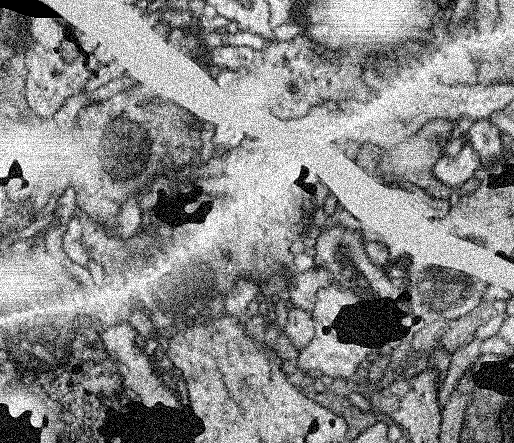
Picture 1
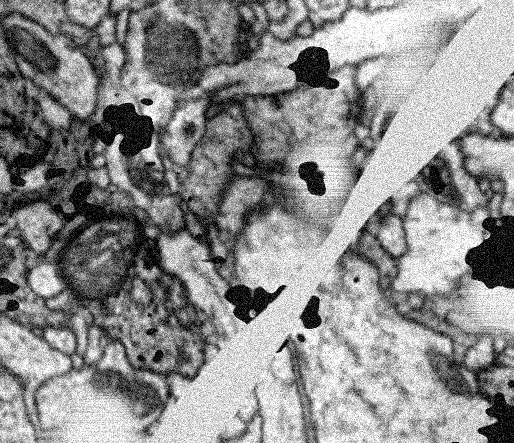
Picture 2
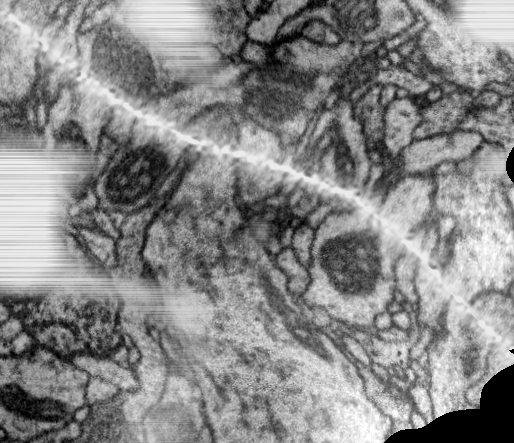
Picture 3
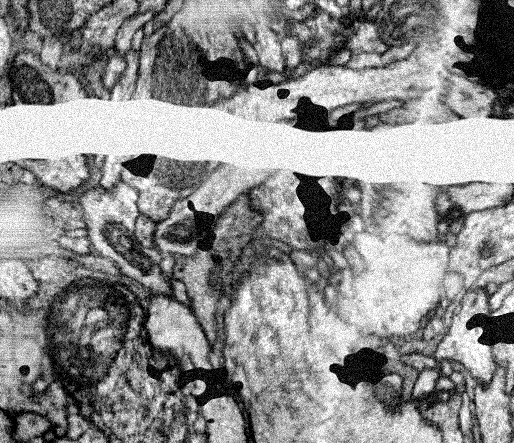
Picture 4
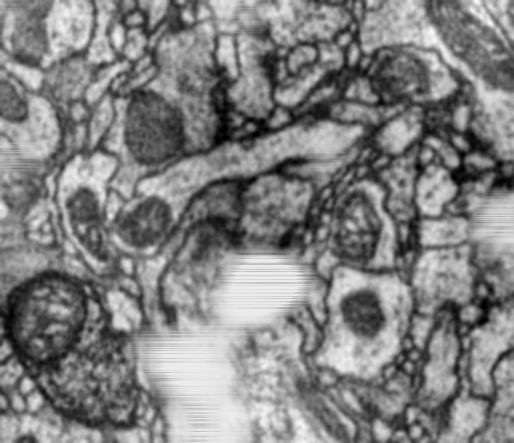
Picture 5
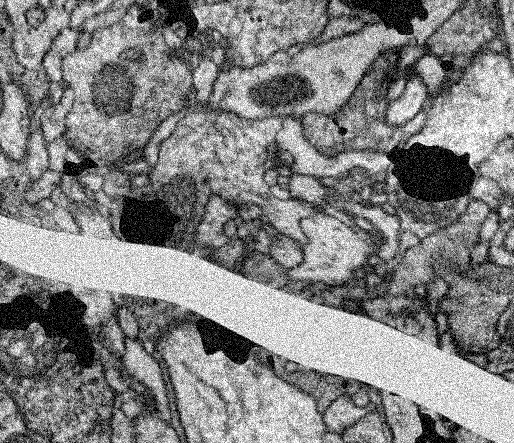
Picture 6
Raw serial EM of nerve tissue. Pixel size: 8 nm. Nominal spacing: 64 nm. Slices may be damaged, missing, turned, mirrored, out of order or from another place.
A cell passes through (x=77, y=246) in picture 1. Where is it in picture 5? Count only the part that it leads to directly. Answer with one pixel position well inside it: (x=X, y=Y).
(x=114, y=203)

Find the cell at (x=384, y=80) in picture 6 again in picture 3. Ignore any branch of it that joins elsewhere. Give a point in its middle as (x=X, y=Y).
(x=369, y=110)

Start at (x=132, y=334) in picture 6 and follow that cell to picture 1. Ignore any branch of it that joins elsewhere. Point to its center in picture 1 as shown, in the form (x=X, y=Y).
(x=139, y=320)

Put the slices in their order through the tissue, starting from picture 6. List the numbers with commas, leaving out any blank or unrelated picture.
6, 1, 2, 4, 5, 3

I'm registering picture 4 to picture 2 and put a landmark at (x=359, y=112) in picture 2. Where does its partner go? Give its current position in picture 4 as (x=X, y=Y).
(x=343, y=189)

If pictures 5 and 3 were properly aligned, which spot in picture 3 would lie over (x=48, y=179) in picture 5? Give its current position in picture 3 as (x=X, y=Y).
(x=35, y=133)

